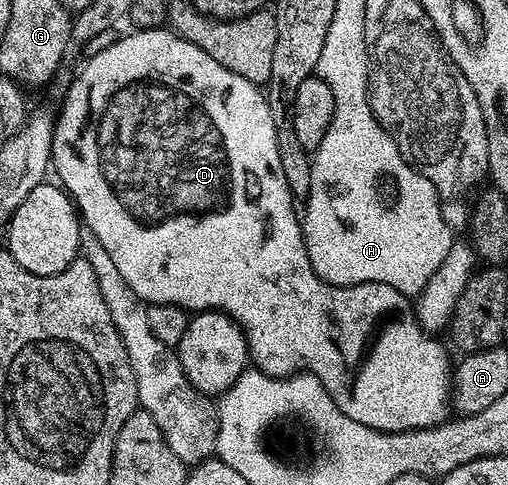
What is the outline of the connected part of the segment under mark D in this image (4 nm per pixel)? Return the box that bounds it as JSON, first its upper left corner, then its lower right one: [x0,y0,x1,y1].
[50,27,452,433]

